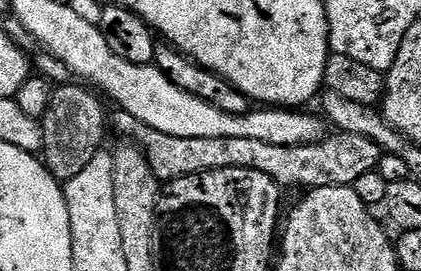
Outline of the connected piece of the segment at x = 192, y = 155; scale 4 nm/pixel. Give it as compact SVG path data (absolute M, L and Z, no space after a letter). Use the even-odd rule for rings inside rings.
M121 111L109 114L108 125L142 150L159 182L175 181L188 175L207 173L217 169L255 169L272 179L283 190L309 191L320 187L353 187L360 175L377 169L384 150L364 135L341 131L331 132L315 145L282 147L280 143L263 143L261 139L179 139L177 135L164 135L140 119Z

